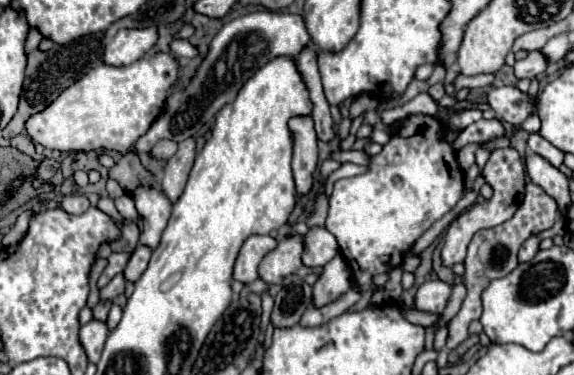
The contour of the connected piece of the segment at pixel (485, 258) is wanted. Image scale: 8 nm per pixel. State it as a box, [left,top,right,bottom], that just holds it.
[446,183,556,349]

